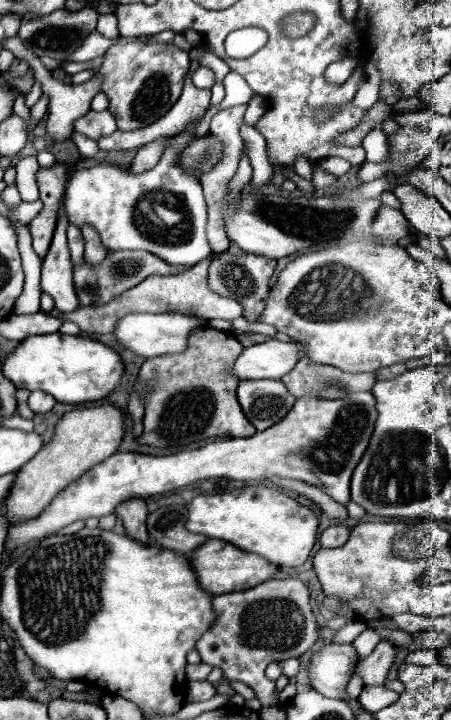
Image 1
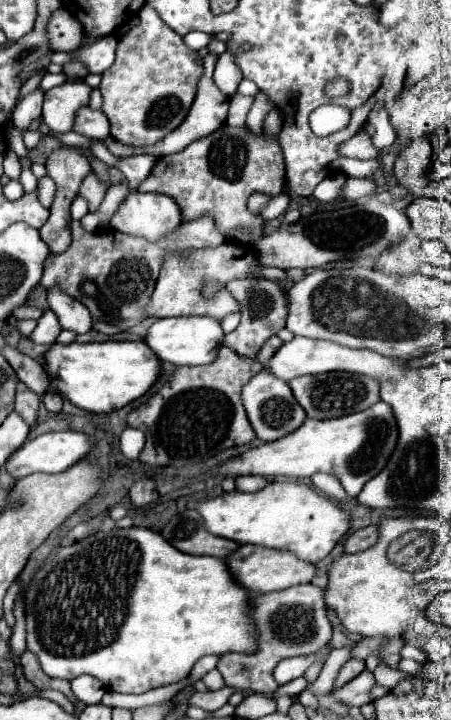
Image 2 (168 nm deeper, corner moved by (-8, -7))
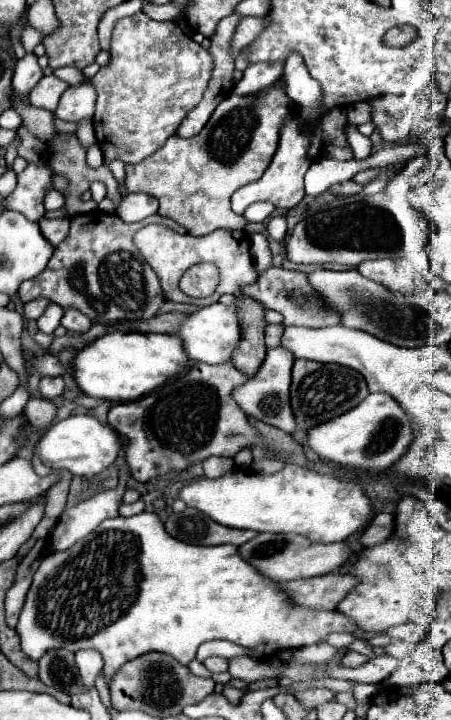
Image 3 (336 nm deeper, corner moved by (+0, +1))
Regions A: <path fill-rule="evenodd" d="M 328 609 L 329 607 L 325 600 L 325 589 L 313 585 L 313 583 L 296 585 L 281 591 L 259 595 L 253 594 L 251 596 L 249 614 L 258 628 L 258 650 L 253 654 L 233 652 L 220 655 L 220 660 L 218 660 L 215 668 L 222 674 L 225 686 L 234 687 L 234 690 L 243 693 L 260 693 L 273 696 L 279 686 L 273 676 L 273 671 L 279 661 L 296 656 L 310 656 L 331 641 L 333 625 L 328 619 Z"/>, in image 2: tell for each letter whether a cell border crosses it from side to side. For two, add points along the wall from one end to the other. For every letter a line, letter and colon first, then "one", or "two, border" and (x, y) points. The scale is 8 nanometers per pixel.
A: one

